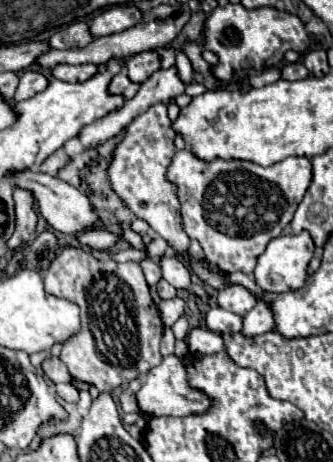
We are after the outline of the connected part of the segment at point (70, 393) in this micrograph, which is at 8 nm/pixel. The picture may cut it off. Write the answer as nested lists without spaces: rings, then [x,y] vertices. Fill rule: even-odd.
[[[57,384],[57,392],[67,402],[77,402],[79,400],[79,392],[73,384]]]

